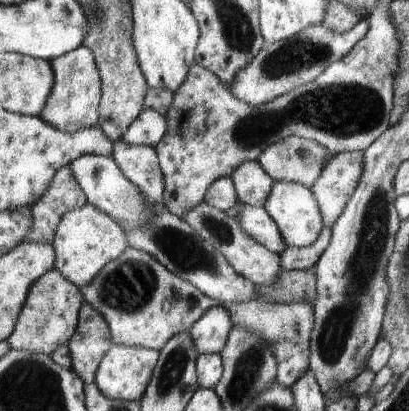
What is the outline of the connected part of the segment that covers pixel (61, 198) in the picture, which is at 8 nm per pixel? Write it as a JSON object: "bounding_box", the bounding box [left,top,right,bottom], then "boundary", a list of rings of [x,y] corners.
{"bounding_box":[23,166,88,244],"boundary":[[[64,166],[59,168],[53,176],[53,180],[49,182],[49,190],[47,194],[43,194],[35,204],[31,207],[33,215],[33,226],[31,226],[31,232],[27,234],[27,238],[23,240],[23,243],[39,243],[52,244],[55,231],[59,226],[59,221],[64,214],[67,214],[70,210],[75,210],[85,206],[88,200],[85,196],[85,192],[81,190],[81,186],[77,184],[75,176],[71,174],[71,168]]]}

